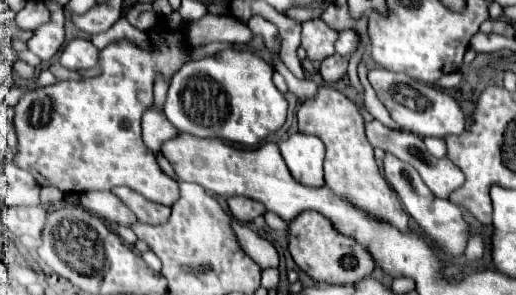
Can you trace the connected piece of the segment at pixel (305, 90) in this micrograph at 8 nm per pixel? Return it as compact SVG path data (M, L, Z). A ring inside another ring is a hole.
M273 56L273 64L275 64L275 70L285 78L285 82L289 86L289 92L293 92L299 102L303 102L305 98L313 98L317 94L317 84L311 82L311 80L299 80L299 78L295 78L287 70L287 66L281 62L279 56Z

